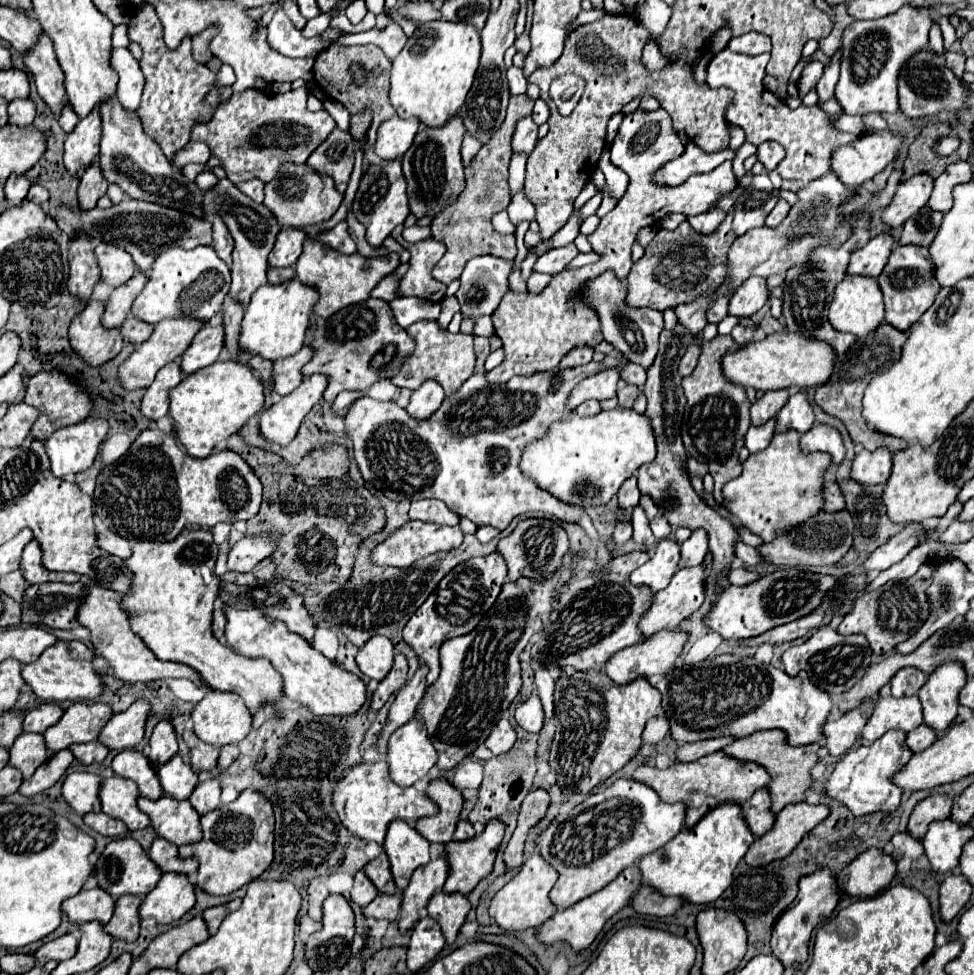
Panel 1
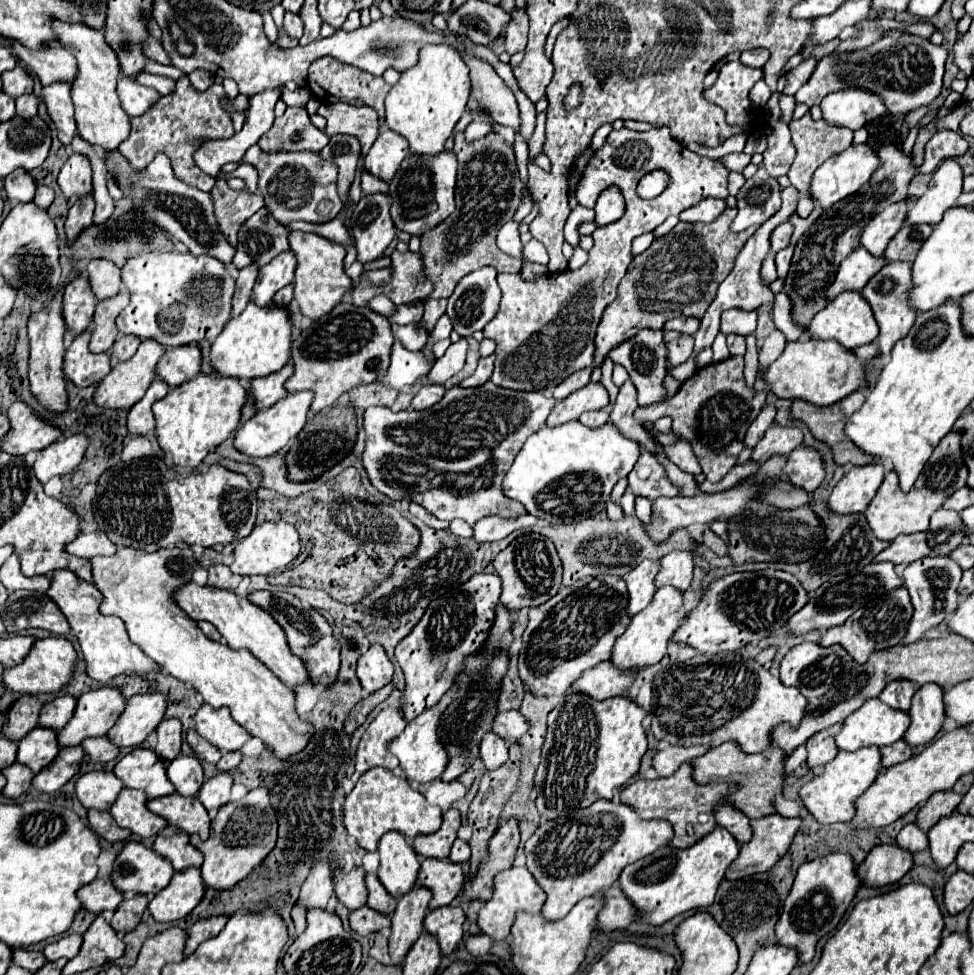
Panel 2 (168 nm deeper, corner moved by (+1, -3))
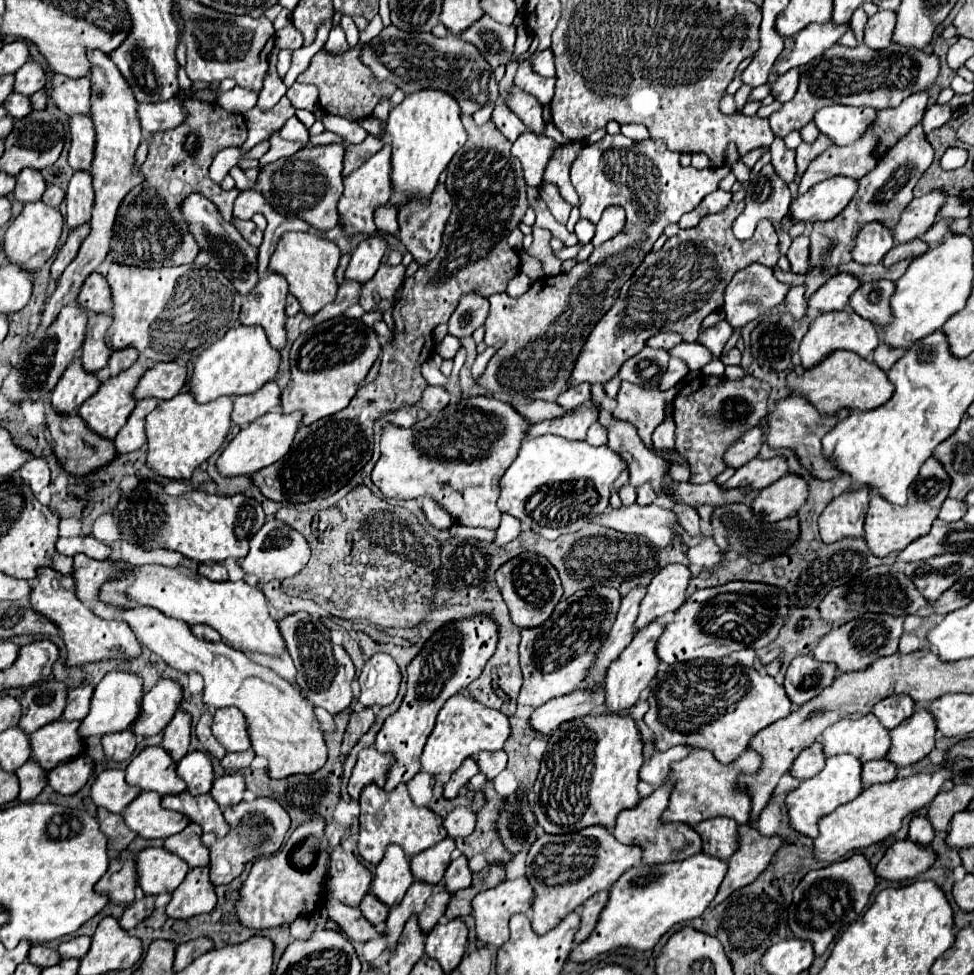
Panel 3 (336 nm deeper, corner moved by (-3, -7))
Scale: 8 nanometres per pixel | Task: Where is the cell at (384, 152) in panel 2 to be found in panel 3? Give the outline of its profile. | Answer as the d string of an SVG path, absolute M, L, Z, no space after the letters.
M385 145L379 153L375 153L369 161L365 161L359 169L355 169L351 175L343 179L343 195L337 201L339 211L339 225L343 227L345 237L353 237L357 233L361 235L373 235L377 231L373 223L375 209L383 207L391 197L391 147Z

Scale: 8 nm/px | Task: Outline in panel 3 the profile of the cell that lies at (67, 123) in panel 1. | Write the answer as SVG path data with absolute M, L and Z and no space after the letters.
M111 263L107 283L113 299L113 323L105 337L109 347L113 351L135 347L153 363L175 361L179 365L187 365L235 327L239 319L241 295L229 279L195 263L161 269Z

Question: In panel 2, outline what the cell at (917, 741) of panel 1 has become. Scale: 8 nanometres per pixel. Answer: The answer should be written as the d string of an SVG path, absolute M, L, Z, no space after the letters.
M899 739L897 743L883 747L881 755L883 755L883 767L891 767L891 765L907 761L913 755L913 747L907 745L905 739Z

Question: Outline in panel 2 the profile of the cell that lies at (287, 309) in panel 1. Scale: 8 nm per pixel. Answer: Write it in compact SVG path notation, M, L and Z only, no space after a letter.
M251 299L245 311L231 319L211 343L211 365L219 375L237 379L255 379L275 373L289 361L293 343L291 327L289 307L279 307L275 303L271 303L271 307L255 307L255 301Z

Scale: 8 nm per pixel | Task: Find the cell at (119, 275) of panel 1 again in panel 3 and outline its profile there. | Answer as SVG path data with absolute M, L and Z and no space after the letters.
M97 273L89 275L79 291L77 305L83 307L85 311L91 311L91 313L109 315L113 303L111 303L111 289L107 285L107 279Z

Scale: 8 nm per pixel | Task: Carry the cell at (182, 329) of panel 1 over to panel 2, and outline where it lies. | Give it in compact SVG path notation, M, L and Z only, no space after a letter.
M143 339L137 353L131 359L117 363L109 371L109 375L99 383L95 391L95 403L109 409L131 409L133 403L137 403L145 395L147 387L153 383L155 367L163 355L165 355L165 347L161 343L155 343L155 339Z

